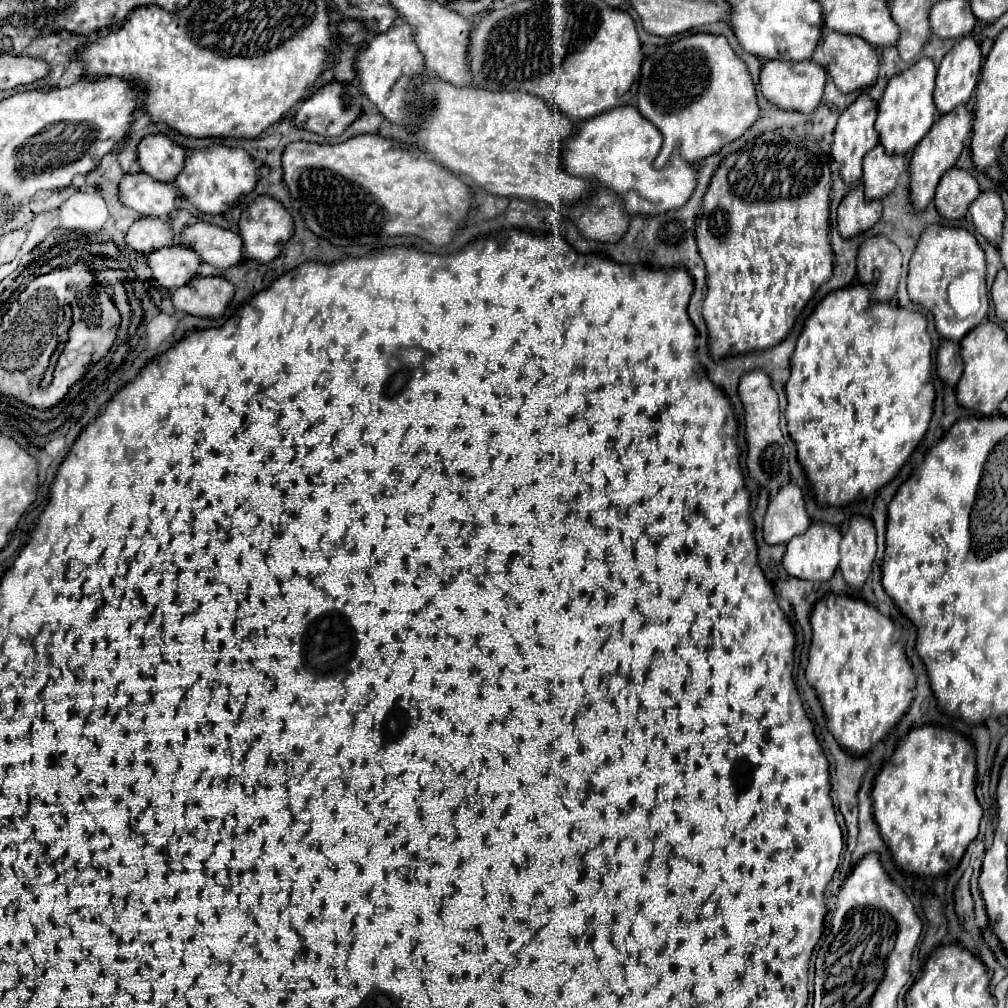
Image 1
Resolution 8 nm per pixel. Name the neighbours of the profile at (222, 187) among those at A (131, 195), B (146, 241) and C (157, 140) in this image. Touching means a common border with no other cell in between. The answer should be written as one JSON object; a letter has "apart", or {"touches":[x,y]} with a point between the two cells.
{"A":{"touches":[177,188]},"B":"apart","C":{"touches":[183,168]}}

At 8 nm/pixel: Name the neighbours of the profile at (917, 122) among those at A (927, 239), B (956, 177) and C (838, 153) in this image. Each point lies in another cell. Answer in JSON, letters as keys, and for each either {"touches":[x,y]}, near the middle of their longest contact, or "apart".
{"A":"apart","B":"apart","C":{"touches":[874,123]}}

